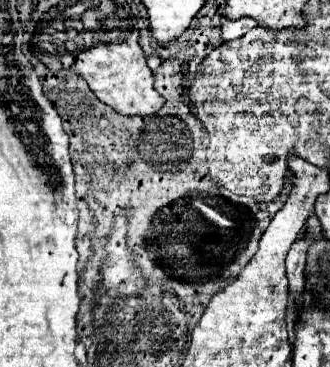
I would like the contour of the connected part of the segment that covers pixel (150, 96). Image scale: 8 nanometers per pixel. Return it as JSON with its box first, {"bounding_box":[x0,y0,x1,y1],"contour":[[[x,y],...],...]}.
{"bounding_box":[39,42,165,116],"contour":[[[99,42],[93,46],[81,46],[75,54],[45,54],[45,58],[39,60],[51,70],[75,70],[87,80],[93,94],[119,114],[149,116],[155,114],[165,102],[165,98],[153,88],[155,78],[145,62],[139,42]]]}

